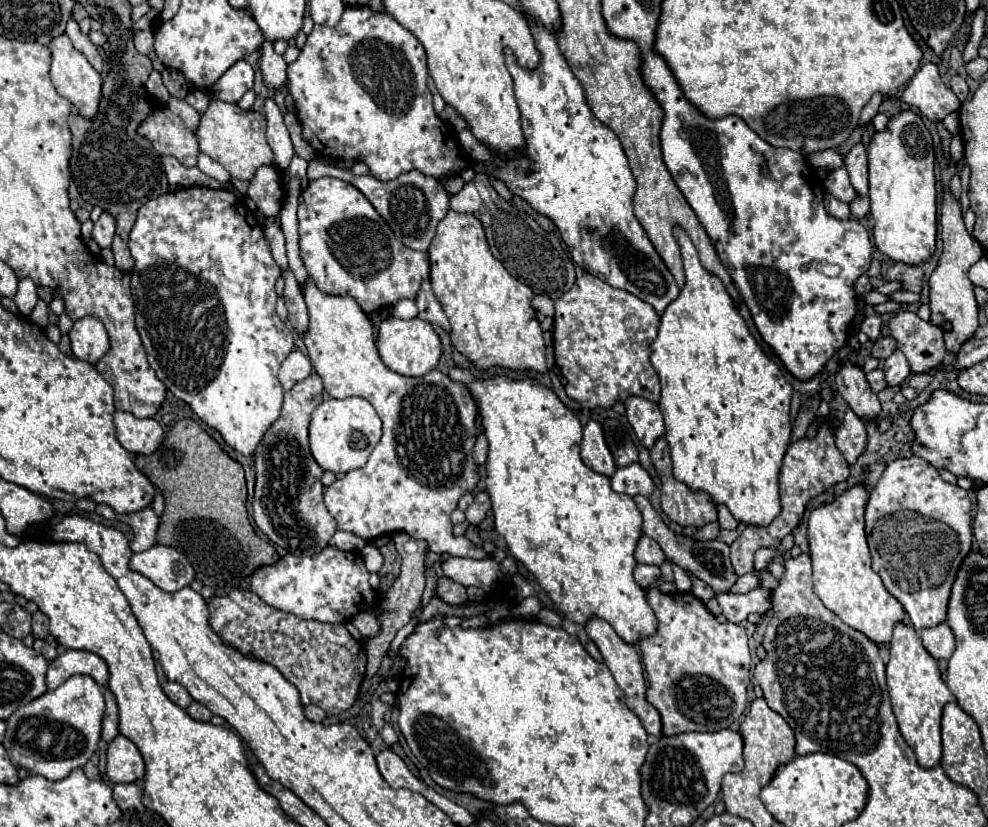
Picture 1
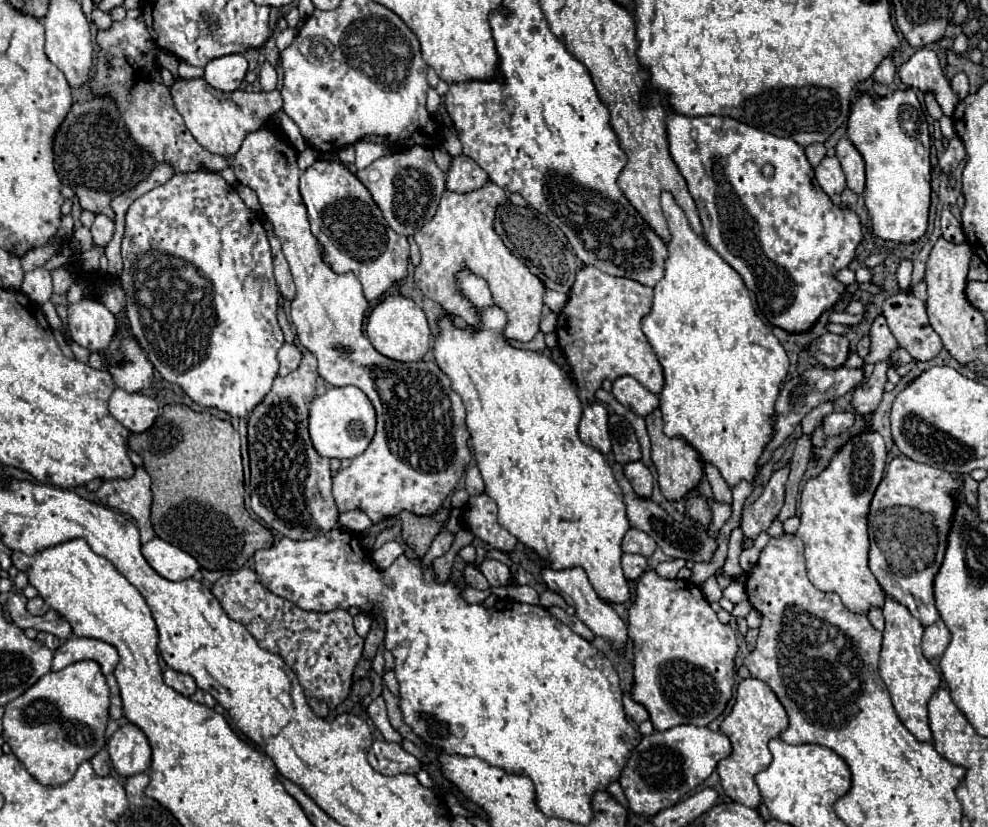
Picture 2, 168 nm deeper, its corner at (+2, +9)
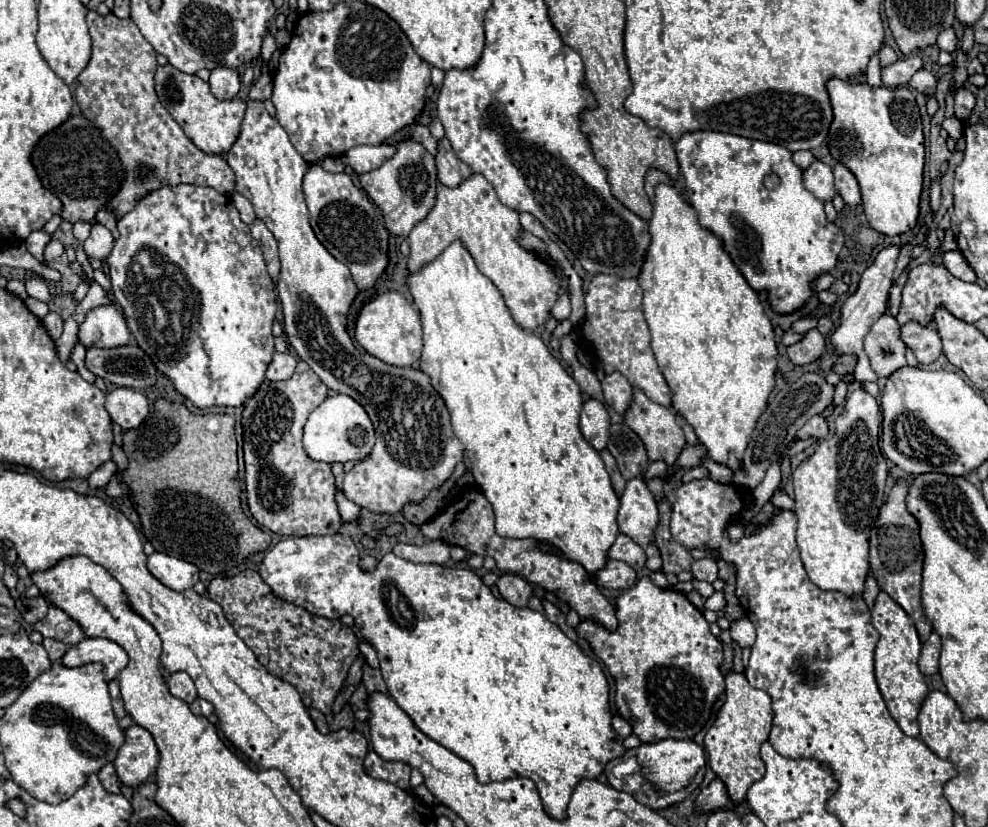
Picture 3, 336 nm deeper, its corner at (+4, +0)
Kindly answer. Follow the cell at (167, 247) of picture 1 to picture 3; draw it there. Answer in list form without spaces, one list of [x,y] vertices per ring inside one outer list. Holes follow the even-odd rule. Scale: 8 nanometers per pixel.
[[[176,185],[176,187],[162,187],[150,195],[146,195],[136,209],[126,213],[118,221],[118,231],[120,237],[114,241],[114,249],[108,255],[108,265],[110,265],[110,281],[112,281],[112,293],[116,303],[122,307],[128,327],[132,335],[136,337],[140,349],[148,353],[158,367],[160,373],[164,373],[168,379],[172,379],[174,387],[188,397],[196,407],[206,409],[206,407],[238,407],[244,405],[252,393],[260,387],[264,381],[264,373],[268,367],[268,361],[272,361],[274,355],[274,337],[272,337],[272,323],[276,315],[276,295],[274,295],[274,281],[270,279],[266,271],[266,263],[262,259],[258,243],[250,235],[250,227],[240,221],[240,215],[232,201],[226,195],[220,195],[212,187],[198,187],[198,185]]]

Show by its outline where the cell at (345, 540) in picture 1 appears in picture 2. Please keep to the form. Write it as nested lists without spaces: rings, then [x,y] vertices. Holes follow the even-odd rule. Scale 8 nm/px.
[[[344,512],[344,514],[340,514],[338,524],[344,526],[342,530],[348,530],[348,532],[356,532],[356,534],[360,534],[360,532],[364,532],[366,528],[372,526],[372,520],[370,520],[364,512]]]

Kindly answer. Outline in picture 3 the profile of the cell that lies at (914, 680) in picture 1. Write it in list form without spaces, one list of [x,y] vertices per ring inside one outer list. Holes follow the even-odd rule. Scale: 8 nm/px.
[[[884,591],[878,593],[874,607],[872,607],[872,625],[880,633],[880,641],[876,645],[876,681],[880,687],[880,693],[886,701],[886,707],[890,715],[896,719],[900,729],[916,737],[918,735],[918,711],[922,701],[928,695],[928,687],[924,683],[924,675],[918,669],[918,657],[920,657],[920,639],[916,633],[916,627],[908,613],[890,599]]]

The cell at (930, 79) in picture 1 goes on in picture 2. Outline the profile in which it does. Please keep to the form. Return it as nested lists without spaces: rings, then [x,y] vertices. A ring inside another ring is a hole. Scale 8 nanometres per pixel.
[[[920,48],[916,54],[902,64],[898,70],[898,76],[904,86],[920,90],[922,94],[932,92],[936,102],[942,106],[944,116],[952,116],[954,106],[958,104],[958,96],[952,92],[950,82],[946,80],[938,56],[930,48]]]

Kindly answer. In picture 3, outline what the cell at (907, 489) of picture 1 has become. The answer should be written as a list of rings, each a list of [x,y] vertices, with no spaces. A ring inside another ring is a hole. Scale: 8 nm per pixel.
[[[898,481],[890,491],[888,501],[880,509],[878,521],[872,529],[870,537],[870,571],[876,577],[882,591],[886,591],[914,621],[920,641],[924,643],[932,633],[932,623],[924,617],[922,603],[920,603],[920,583],[922,583],[922,543],[918,537],[918,521],[906,511],[904,497],[908,493],[908,481]]]

